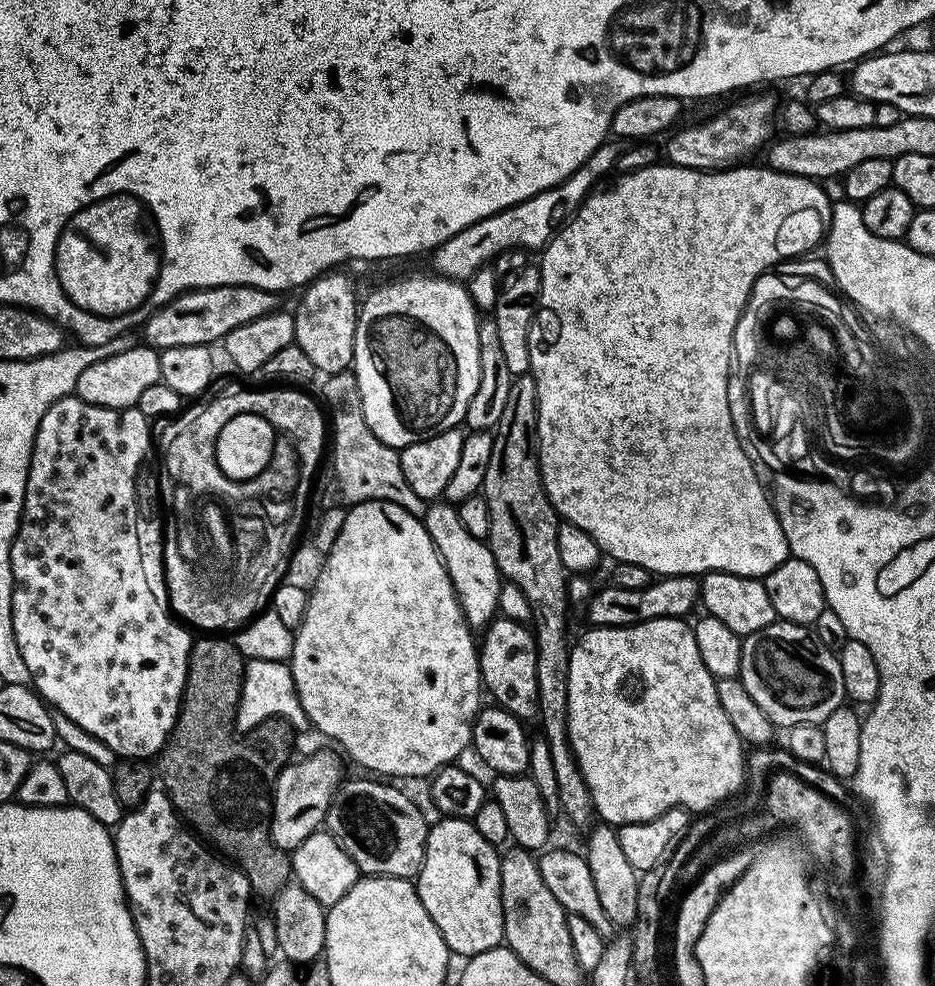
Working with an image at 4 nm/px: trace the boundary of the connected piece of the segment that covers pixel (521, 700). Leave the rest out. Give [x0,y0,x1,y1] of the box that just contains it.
[478,618,538,721]

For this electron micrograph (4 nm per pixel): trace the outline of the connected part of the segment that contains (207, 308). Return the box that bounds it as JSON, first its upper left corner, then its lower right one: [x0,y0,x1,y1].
[143,284,281,350]

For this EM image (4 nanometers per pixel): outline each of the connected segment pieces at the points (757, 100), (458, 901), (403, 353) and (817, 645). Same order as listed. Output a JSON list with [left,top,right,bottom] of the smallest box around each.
[[662,96,778,170],[415,816,504,958],[351,274,479,450],[738,618,846,730]]

